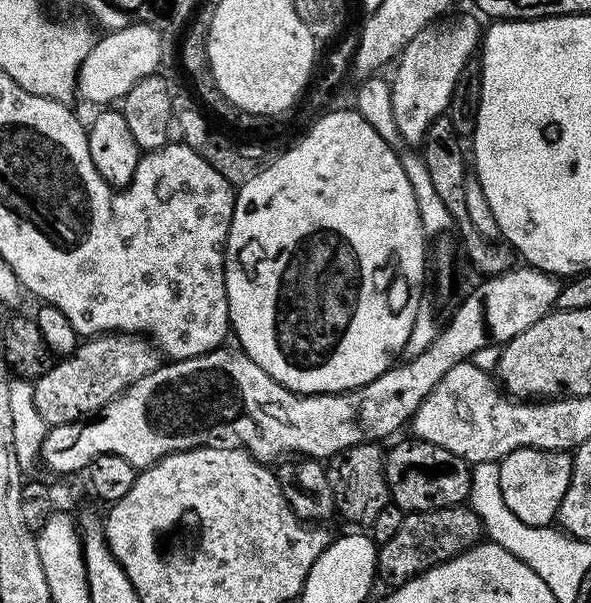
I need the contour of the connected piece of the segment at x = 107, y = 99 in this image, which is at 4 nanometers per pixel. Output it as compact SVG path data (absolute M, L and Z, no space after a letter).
M135 22L132 26L104 33L79 69L77 90L81 98L83 94L87 102L115 104L133 88L133 84L137 84L137 80L156 73L163 58L163 38L159 29L150 22Z

